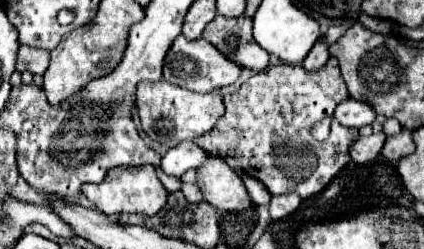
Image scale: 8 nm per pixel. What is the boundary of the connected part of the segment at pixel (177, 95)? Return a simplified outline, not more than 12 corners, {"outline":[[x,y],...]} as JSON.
{"outline":[[140,82],[142,128],[154,142],[196,140],[224,114],[218,90]]}

